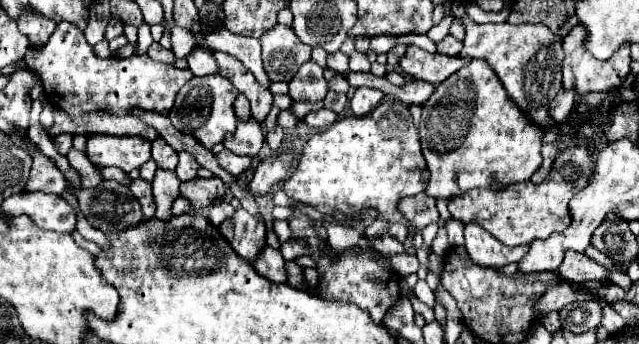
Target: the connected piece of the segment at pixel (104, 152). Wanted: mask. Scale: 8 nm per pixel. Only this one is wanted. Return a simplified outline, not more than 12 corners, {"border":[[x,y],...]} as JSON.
{"border":[[89,135],[85,155],[97,167],[129,173],[151,159],[151,141]]}

